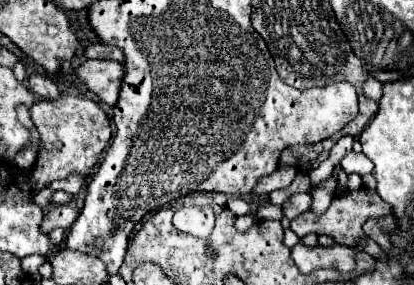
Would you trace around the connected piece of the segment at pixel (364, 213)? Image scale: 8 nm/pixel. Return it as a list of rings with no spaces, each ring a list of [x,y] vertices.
[[[361,188],[357,192],[339,192],[335,196],[335,202],[331,202],[331,206],[327,208],[327,212],[323,212],[321,216],[315,216],[315,212],[307,210],[305,214],[297,216],[291,220],[291,230],[303,238],[307,234],[327,234],[331,236],[335,242],[339,244],[345,244],[345,246],[353,246],[357,240],[365,238],[365,232],[363,232],[363,224],[369,216],[381,216],[381,214],[393,214],[393,208],[383,202],[379,198],[379,194],[371,188]]]

